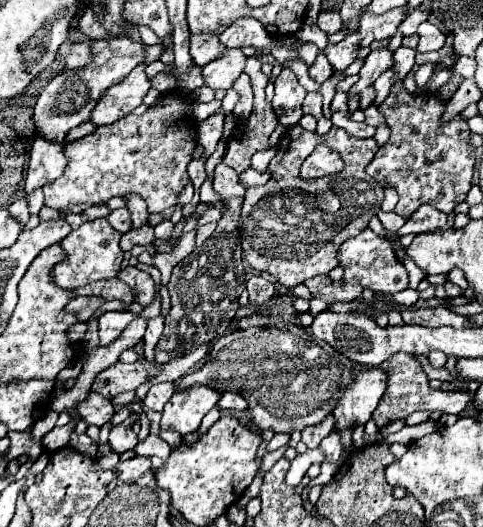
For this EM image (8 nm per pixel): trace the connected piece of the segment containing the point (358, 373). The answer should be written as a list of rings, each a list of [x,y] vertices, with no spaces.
[[[357,367],[353,369],[353,381],[347,385],[343,397],[339,399],[337,407],[333,409],[333,415],[337,417],[337,425],[335,431],[341,435],[343,445],[351,445],[351,423],[367,423],[373,415],[373,411],[377,409],[379,399],[383,397],[387,389],[387,373],[381,367]]]

